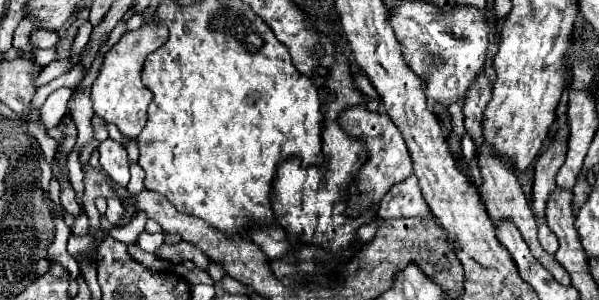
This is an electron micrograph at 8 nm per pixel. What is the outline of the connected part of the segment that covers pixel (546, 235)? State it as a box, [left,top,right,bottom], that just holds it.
[538,223,560,255]

